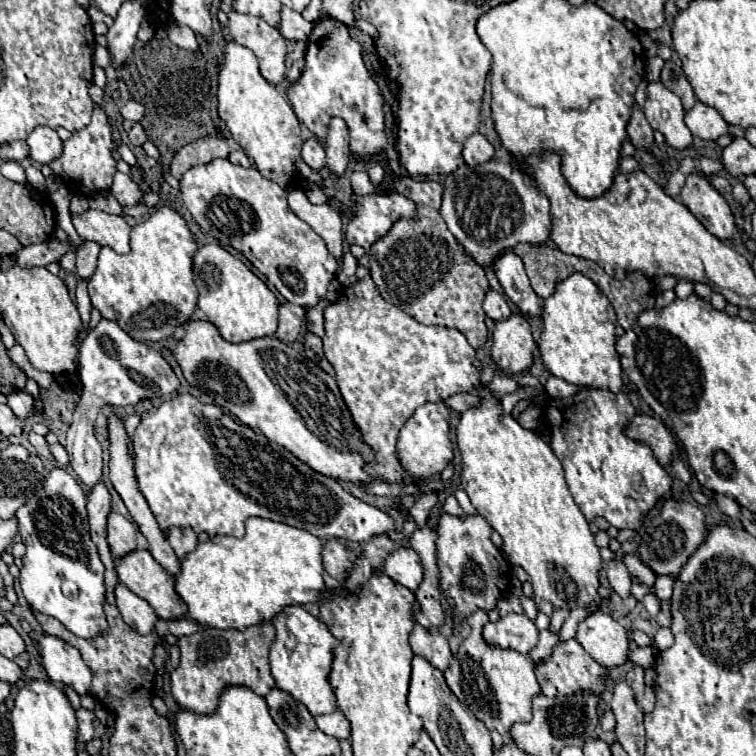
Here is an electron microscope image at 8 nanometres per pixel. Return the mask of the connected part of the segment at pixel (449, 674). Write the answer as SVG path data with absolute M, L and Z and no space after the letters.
M478 609L468 617L472 633L462 641L452 665L444 671L450 691L470 707L470 711L488 727L498 733L508 733L514 723L532 719L532 697L540 693L534 663L524 655L510 649L496 649L482 639L482 623L488 621L488 613Z

